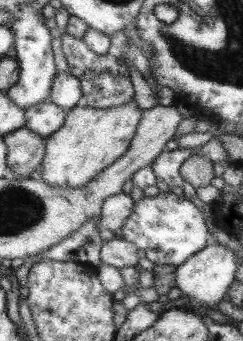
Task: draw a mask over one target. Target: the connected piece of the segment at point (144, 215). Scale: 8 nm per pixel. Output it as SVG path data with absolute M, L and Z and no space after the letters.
M170 191L135 200L131 214L123 221L120 231L120 238L136 245L138 249L143 249L145 259L149 259L154 265L175 266L206 247L209 235L203 213L188 198L177 196Z

